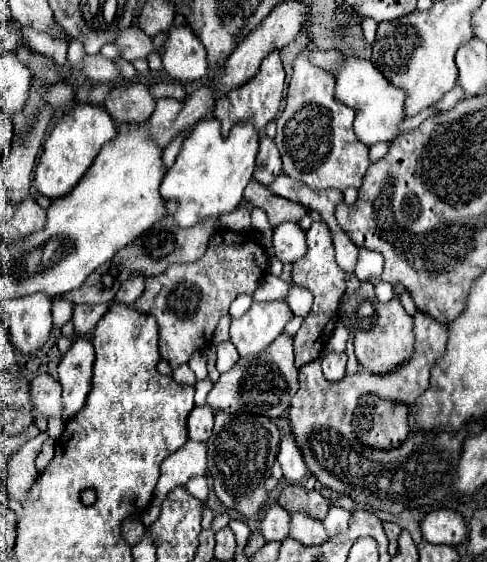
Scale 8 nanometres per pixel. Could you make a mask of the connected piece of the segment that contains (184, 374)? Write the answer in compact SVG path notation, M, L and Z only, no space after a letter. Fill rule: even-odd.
M181 364L179 368L175 368L175 370L173 370L173 378L175 378L179 384L189 384L189 386L193 386L193 384L197 382L197 378L195 378L193 370L189 368L189 364Z

